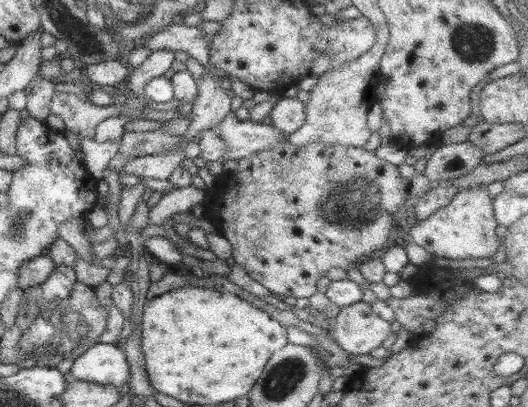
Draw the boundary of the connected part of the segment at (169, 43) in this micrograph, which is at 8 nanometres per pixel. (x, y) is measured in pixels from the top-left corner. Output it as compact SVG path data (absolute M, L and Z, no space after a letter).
M168 24L157 33L145 38L138 45L147 46L149 50L172 50L187 52L199 63L207 66L210 62L210 48L201 27L187 27L181 24Z

